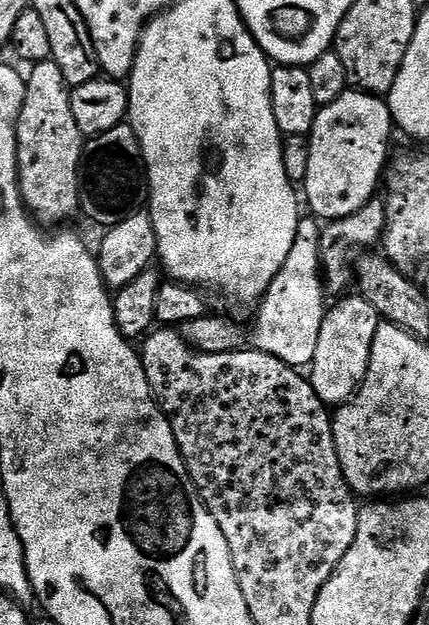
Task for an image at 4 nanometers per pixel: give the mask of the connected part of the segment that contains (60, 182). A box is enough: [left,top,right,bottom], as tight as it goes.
[18,60,84,223]

